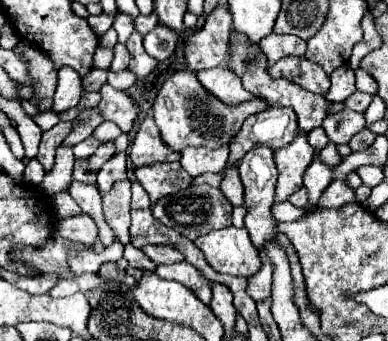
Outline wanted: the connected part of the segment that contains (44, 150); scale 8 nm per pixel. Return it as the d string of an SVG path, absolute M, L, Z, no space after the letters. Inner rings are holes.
M58 121L52 129L44 131L42 141L40 141L40 151L38 151L36 159L44 165L44 169L46 169L46 171L50 171L50 169L52 169L56 149L58 149L58 147L60 147L60 143L64 141L64 137L72 131L72 127L74 127L74 121Z

